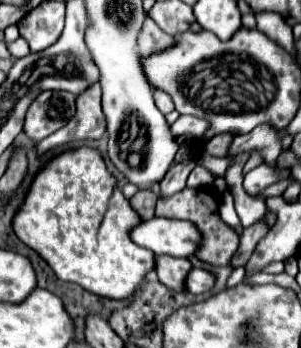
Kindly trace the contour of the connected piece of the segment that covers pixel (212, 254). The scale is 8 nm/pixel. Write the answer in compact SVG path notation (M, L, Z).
M187 187L171 197L159 197L157 207L155 207L155 215L167 217L167 219L191 221L201 233L201 245L199 245L195 257L199 261L213 265L213 267L227 265L239 247L239 235L229 225L225 225L219 217L219 193L215 189L189 189Z

